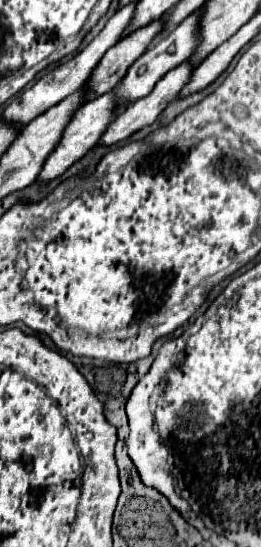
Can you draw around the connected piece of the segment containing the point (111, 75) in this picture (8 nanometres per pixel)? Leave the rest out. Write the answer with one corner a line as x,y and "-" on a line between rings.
161,17
161,21
151,21
151,25
143,29
135,29
131,37
123,37
115,47
105,53
89,79
89,83
93,83
91,89
95,89
91,91
93,95
89,99
95,99
107,93
107,89
111,91
115,85
119,85
123,73
137,61
137,57
153,43
153,39
163,29
163,19
165,17

